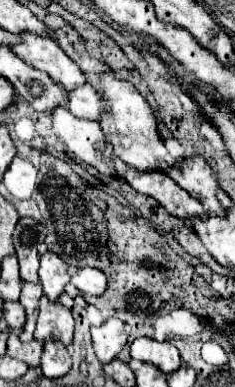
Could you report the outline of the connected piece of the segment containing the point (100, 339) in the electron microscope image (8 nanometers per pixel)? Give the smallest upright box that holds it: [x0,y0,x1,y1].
[91,318,127,364]

